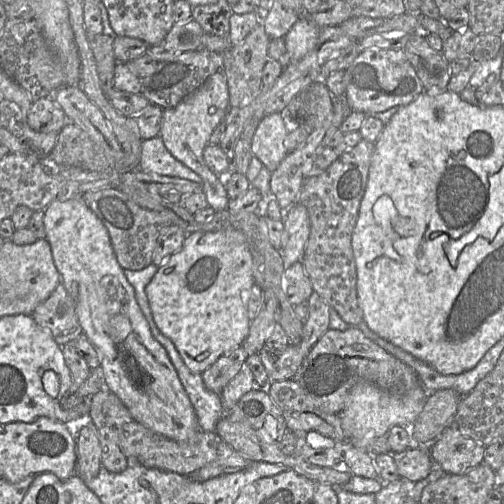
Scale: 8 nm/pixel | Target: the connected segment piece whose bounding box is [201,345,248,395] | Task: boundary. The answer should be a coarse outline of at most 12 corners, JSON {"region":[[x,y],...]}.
{"region":[[243,345],[221,356],[201,374],[220,395],[246,366]]}

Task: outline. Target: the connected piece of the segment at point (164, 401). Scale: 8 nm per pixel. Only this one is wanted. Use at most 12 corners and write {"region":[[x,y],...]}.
{"region":[[81,196],[43,212],[60,283],[133,421],[201,430],[107,228]]}

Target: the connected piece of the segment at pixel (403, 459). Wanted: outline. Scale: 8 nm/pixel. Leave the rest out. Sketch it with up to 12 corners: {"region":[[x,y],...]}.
{"region":[[425,448],[393,455],[400,479],[426,478],[436,466]]}

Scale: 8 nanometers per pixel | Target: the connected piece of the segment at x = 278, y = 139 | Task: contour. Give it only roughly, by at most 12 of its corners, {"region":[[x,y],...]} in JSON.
{"region":[[283,116],[263,118],[251,151],[270,172],[288,154]]}

